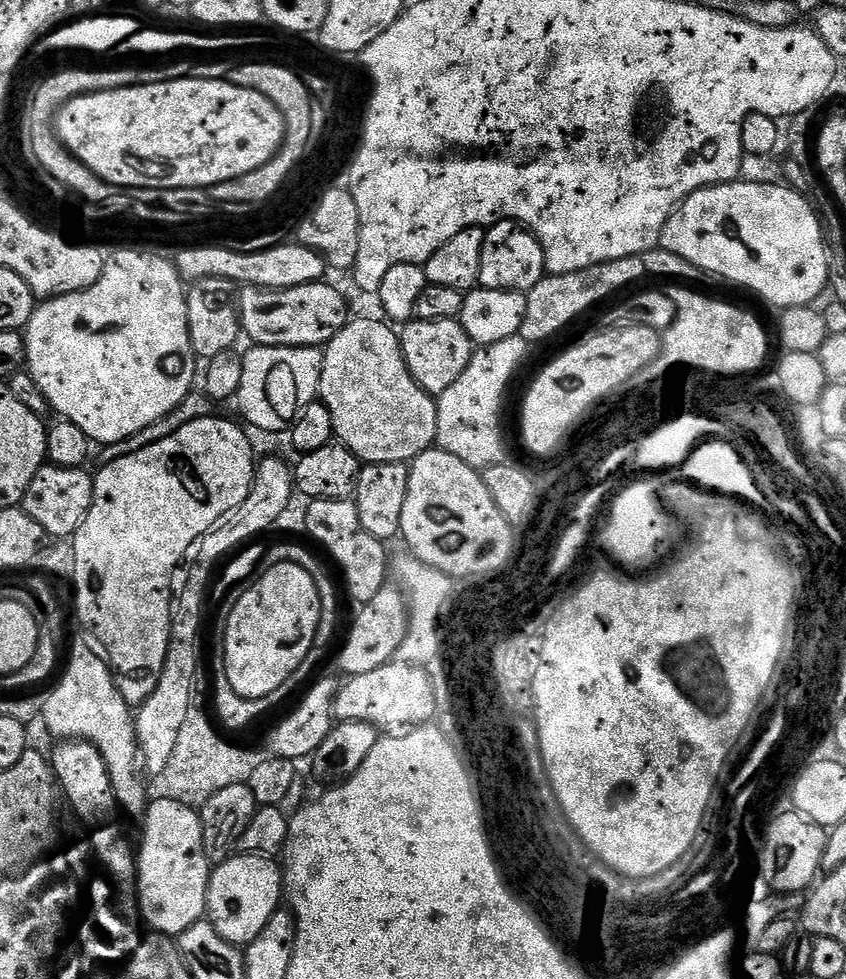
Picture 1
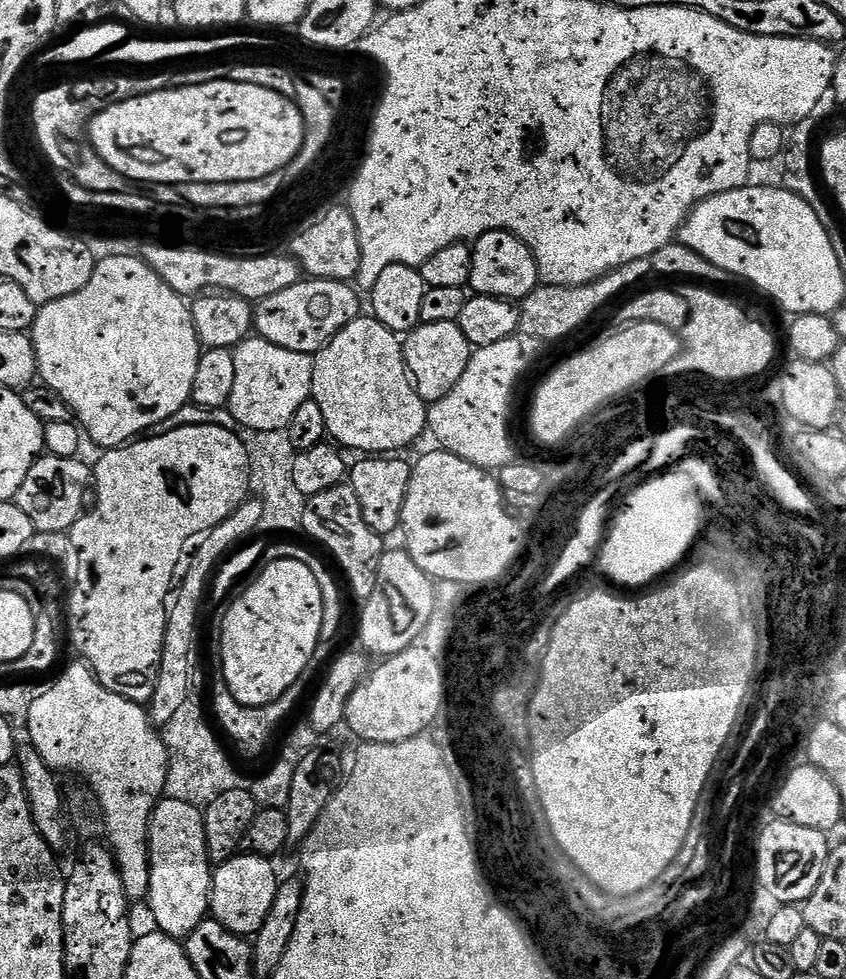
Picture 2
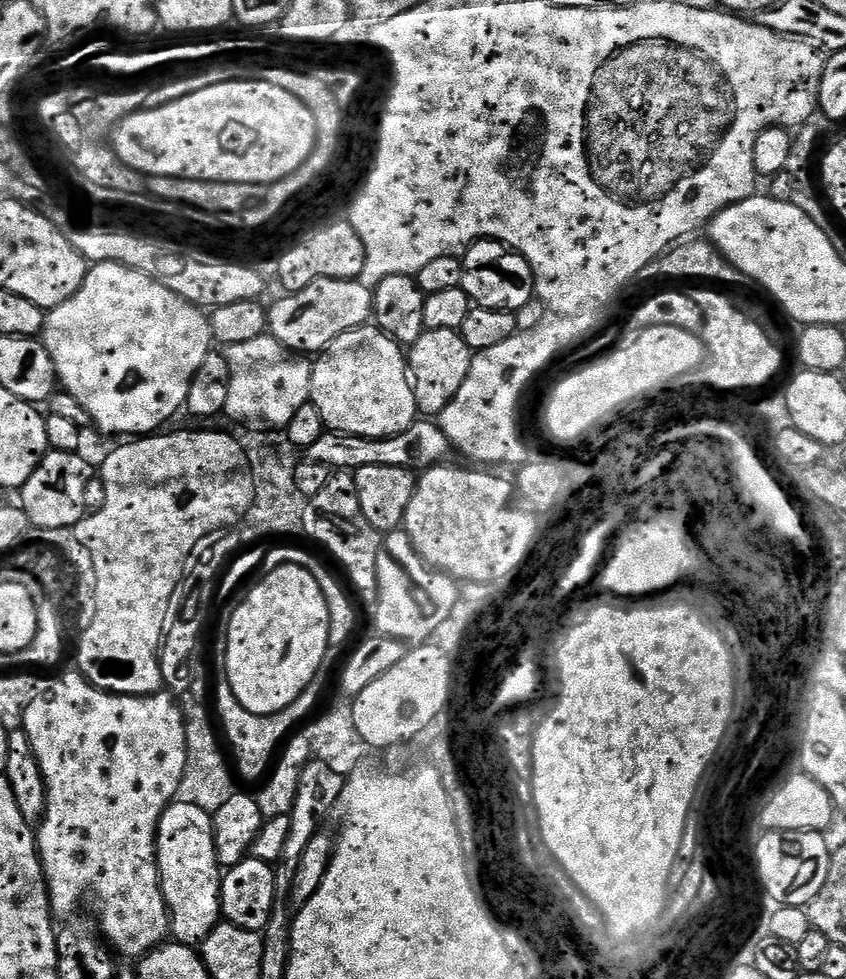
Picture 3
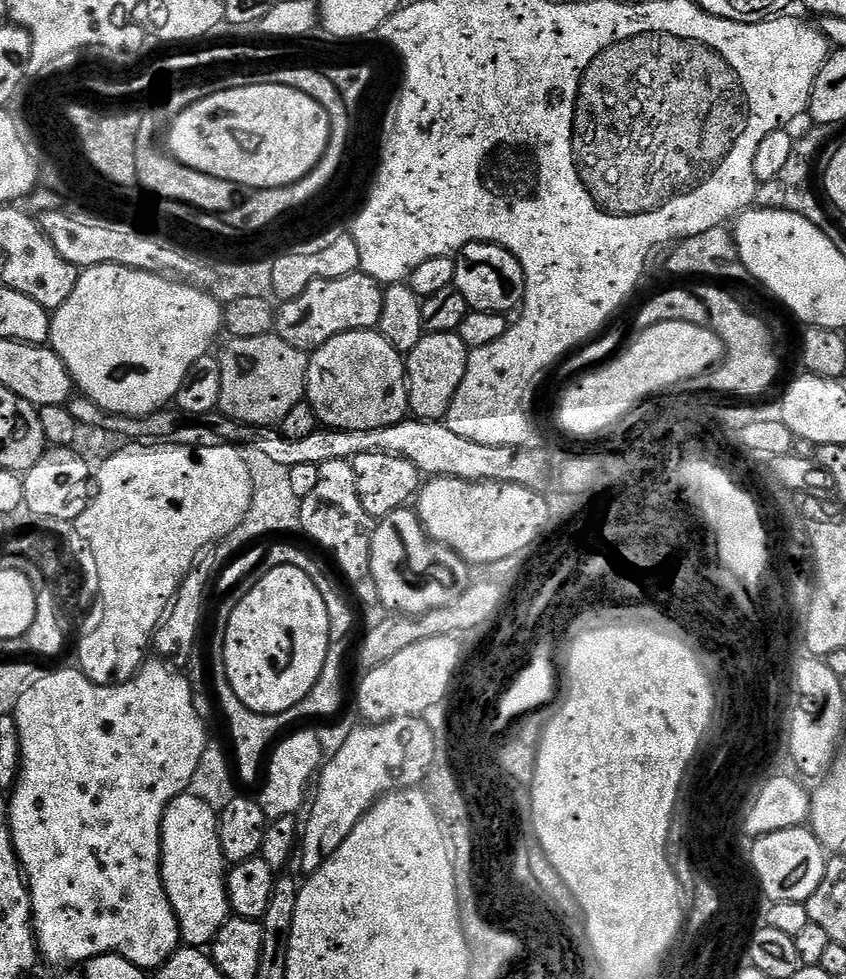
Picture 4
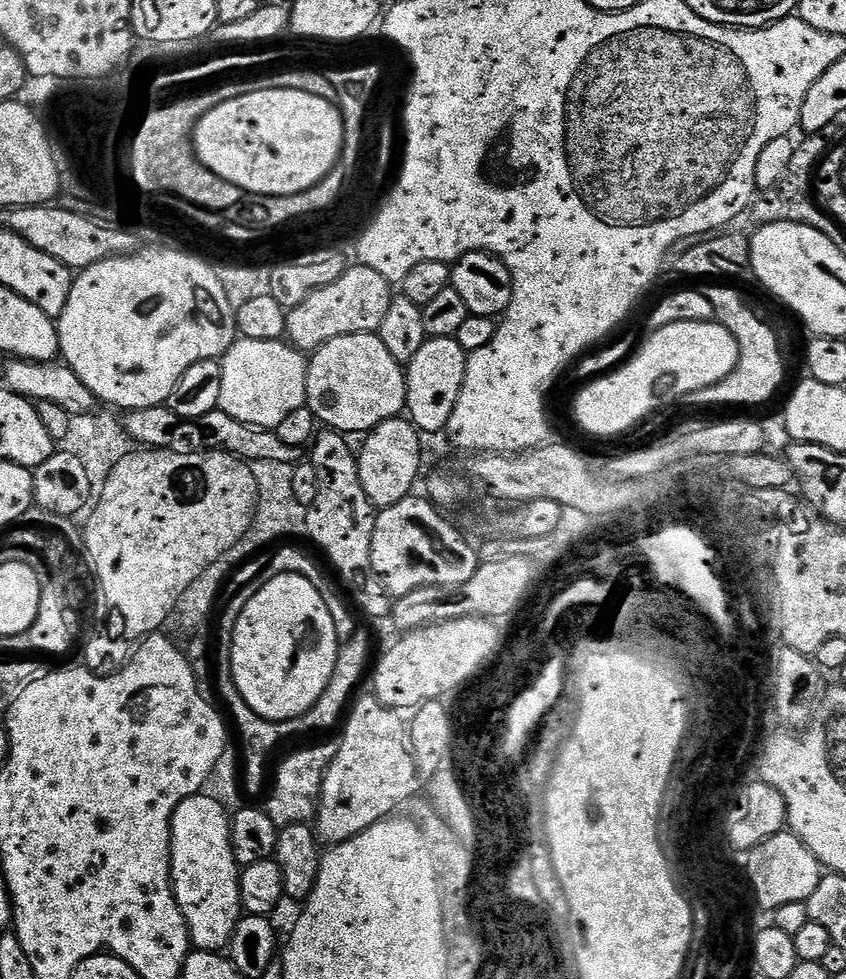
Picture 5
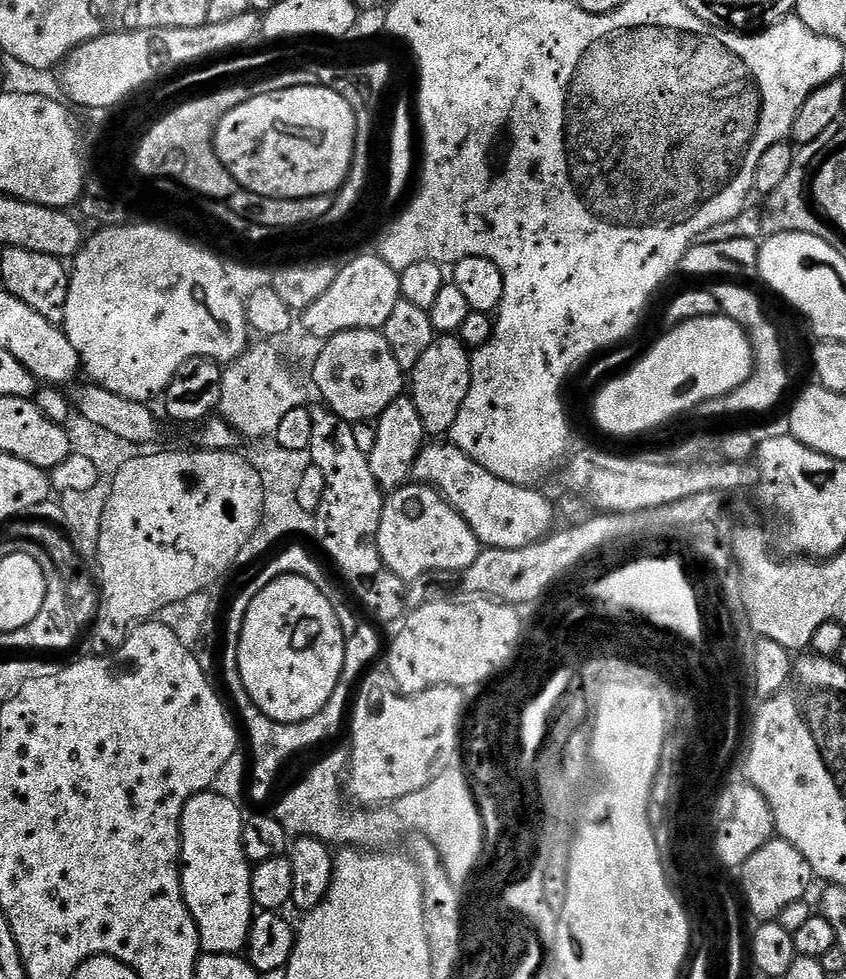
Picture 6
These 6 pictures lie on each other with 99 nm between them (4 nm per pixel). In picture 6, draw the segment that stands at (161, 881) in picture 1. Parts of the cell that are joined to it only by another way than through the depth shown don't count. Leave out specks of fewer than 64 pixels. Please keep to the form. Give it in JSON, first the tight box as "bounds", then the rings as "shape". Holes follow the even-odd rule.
{"bounds":[180,790,254,956],"shape":[[[209,790],[199,792],[194,798],[190,798],[190,802],[186,802],[186,806],[182,810],[182,818],[180,819],[180,885],[184,891],[184,901],[190,910],[190,914],[194,918],[194,922],[200,931],[200,947],[209,956],[231,956],[240,954],[248,947],[248,935],[252,929],[254,919],[254,905],[252,903],[252,895],[250,894],[250,878],[252,877],[253,865],[248,863],[244,847],[242,846],[242,830],[244,829],[245,813],[240,813],[241,805],[228,798],[224,798],[221,794]]]}

